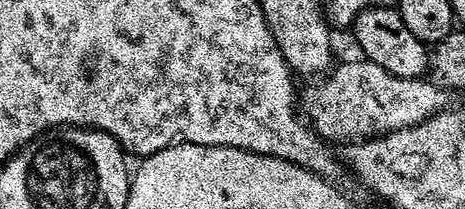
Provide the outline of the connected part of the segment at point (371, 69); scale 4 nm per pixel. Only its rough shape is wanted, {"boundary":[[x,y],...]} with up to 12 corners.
{"boundary":[[337,63],[301,87],[323,139],[361,142],[447,109],[433,80]]}

